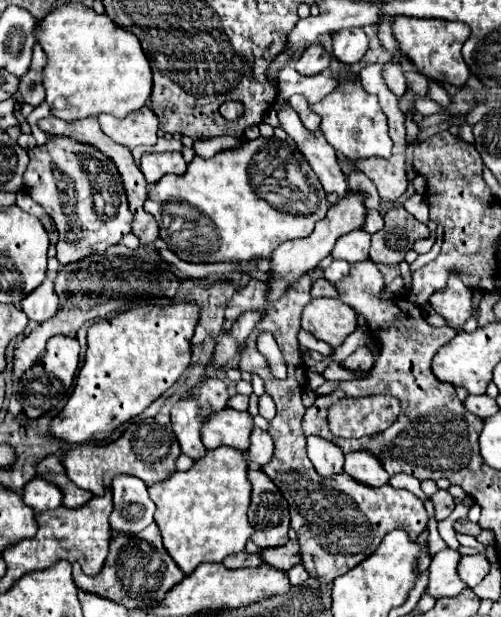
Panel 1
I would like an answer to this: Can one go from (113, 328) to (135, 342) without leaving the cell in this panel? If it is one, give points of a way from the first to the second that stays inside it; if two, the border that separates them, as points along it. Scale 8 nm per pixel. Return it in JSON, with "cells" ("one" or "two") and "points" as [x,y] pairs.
{"cells":"one","points":[[129,325]]}

